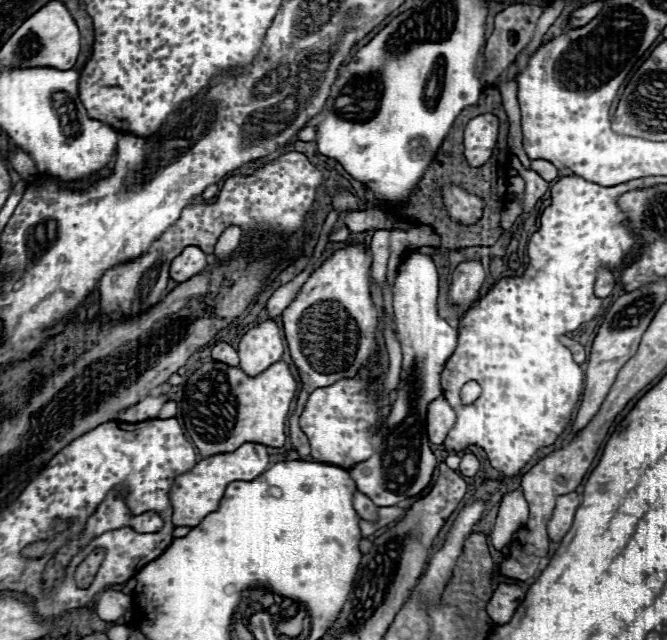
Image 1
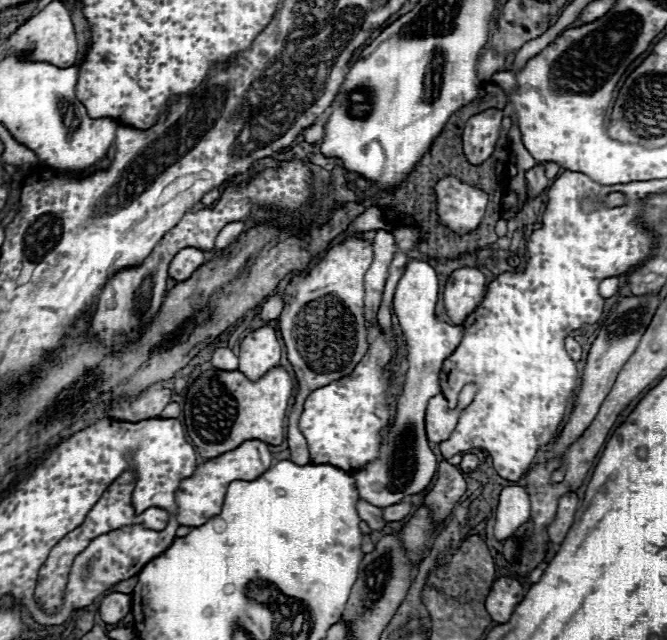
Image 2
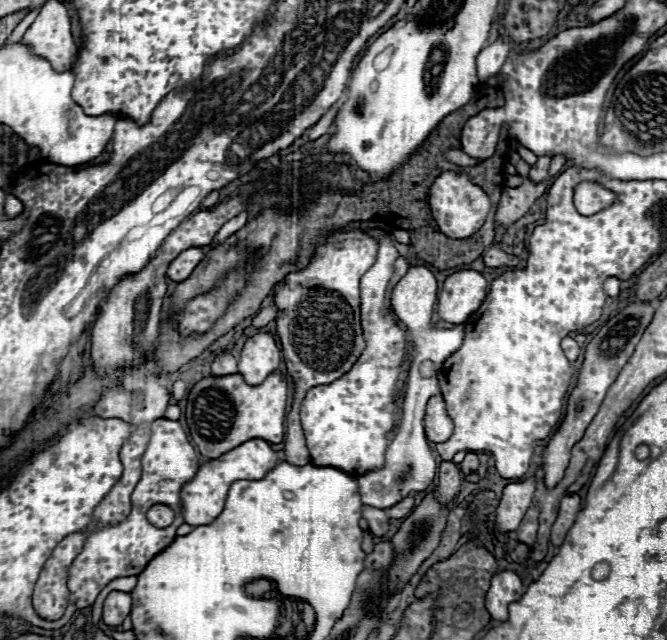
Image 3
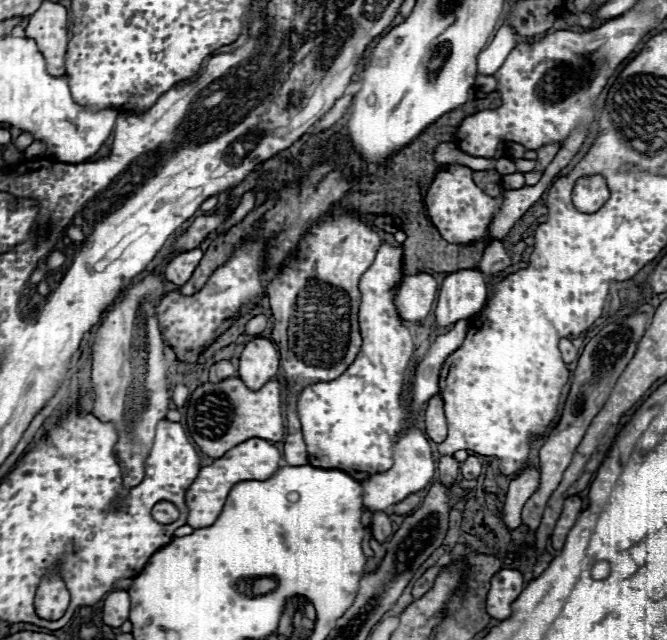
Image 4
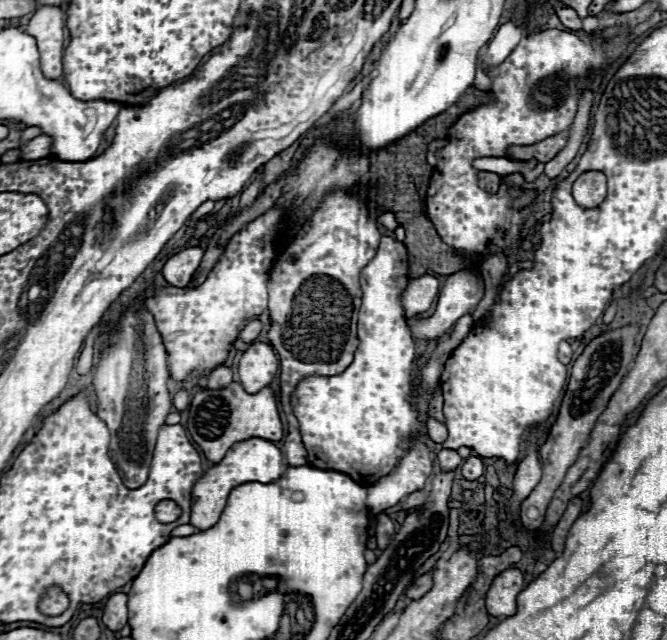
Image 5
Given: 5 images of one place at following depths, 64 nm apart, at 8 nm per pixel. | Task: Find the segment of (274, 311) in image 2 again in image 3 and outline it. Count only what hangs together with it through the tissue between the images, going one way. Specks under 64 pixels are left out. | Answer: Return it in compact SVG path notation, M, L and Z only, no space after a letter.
M270 304L270 306L262 308L262 310L256 314L256 318L252 320L252 326L256 326L256 328L264 328L270 320L276 318L276 314L278 314L278 308L276 308L274 304Z

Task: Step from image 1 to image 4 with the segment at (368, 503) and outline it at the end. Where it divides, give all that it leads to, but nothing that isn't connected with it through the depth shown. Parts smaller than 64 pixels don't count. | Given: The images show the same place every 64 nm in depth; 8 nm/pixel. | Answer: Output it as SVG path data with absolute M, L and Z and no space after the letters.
M372 512L370 530L372 530L372 536L382 544L392 534L392 522L384 512Z

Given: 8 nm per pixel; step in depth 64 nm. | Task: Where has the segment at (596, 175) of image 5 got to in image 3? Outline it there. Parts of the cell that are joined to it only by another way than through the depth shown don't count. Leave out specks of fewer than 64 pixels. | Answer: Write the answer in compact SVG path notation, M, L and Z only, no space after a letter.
M582 182L574 194L574 204L576 204L578 212L584 216L593 215L612 206L614 200L616 200L614 192L598 186L598 184L592 184L592 182Z

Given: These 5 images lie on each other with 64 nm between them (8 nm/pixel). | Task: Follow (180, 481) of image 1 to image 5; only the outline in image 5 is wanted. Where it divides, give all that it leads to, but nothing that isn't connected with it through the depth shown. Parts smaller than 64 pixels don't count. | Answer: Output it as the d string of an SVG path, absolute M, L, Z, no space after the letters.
M252 438L252 440L244 440L240 444L234 444L226 456L214 464L212 468L208 468L200 480L194 484L192 488L192 516L190 516L190 524L196 526L198 530L206 530L212 528L224 506L226 506L226 498L230 494L232 488L244 484L244 482L272 482L276 478L280 478L284 474L284 470L288 468L282 452L278 446L274 446L268 440L260 440L260 438Z

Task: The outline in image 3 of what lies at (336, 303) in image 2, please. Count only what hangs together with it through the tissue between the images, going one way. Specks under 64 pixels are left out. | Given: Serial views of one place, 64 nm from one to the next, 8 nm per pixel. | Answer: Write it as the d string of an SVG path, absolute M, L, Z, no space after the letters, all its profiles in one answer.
M338 230L324 238L310 264L300 272L290 272L274 294L278 306L276 332L296 390L292 410L286 418L286 462L290 464L310 464L300 426L300 406L306 392L344 376L366 348L360 326L360 278L374 264L376 248L378 242L360 230Z

